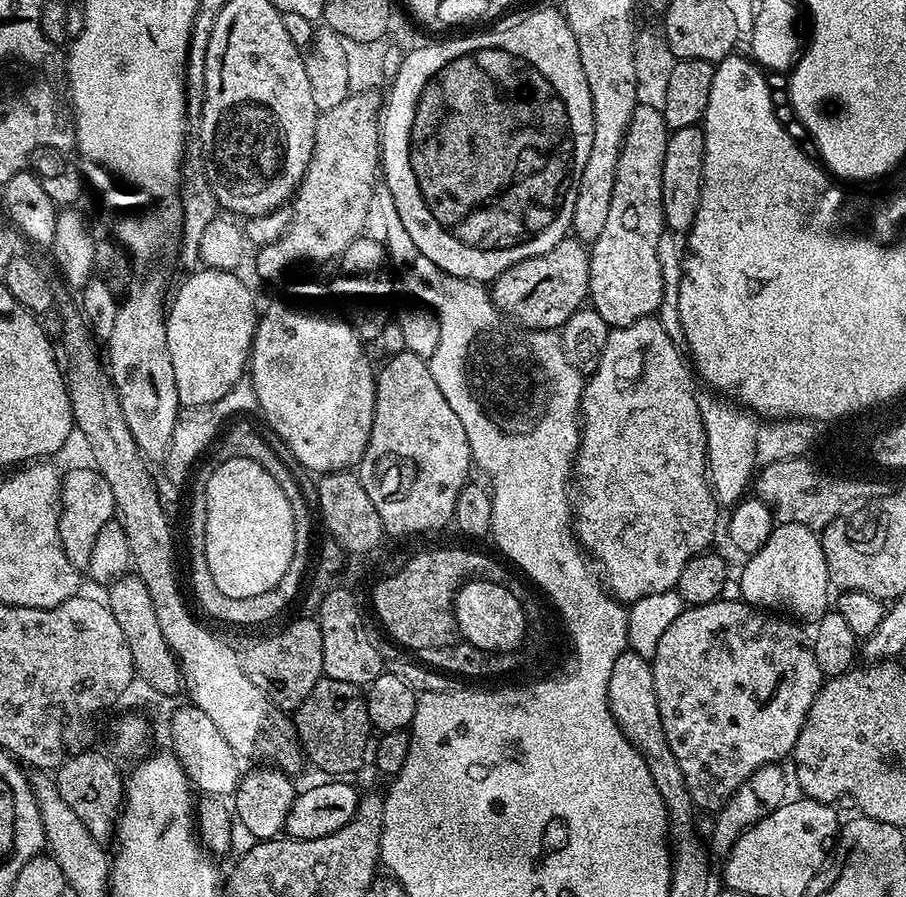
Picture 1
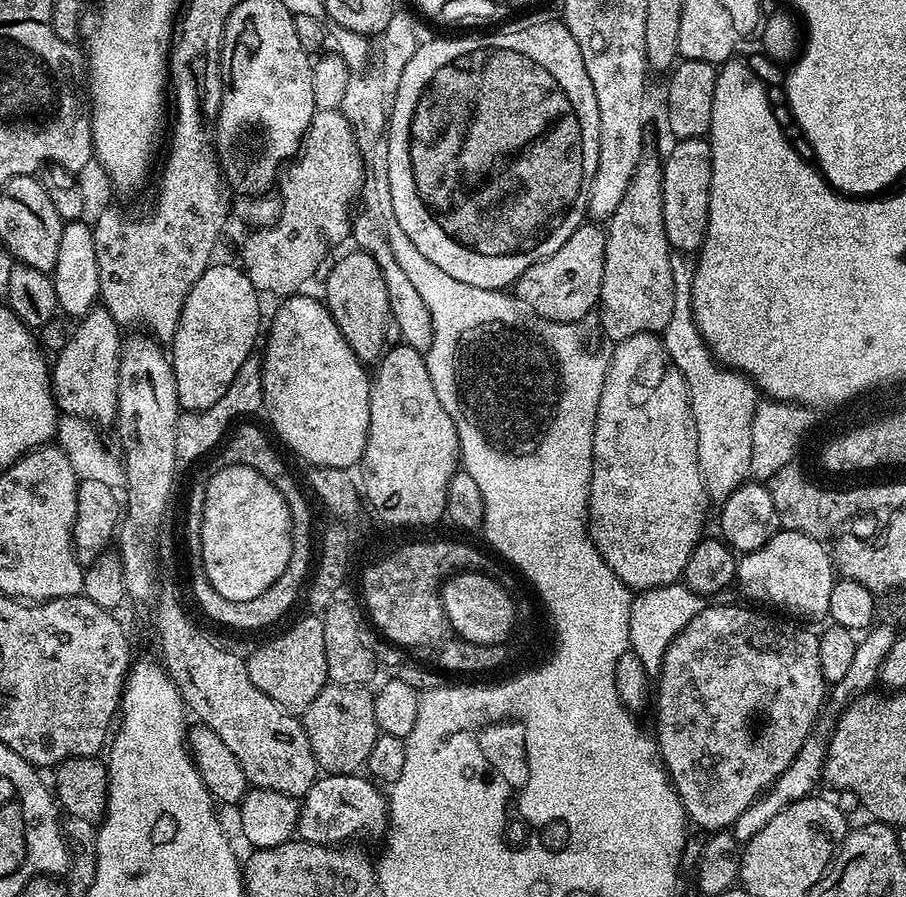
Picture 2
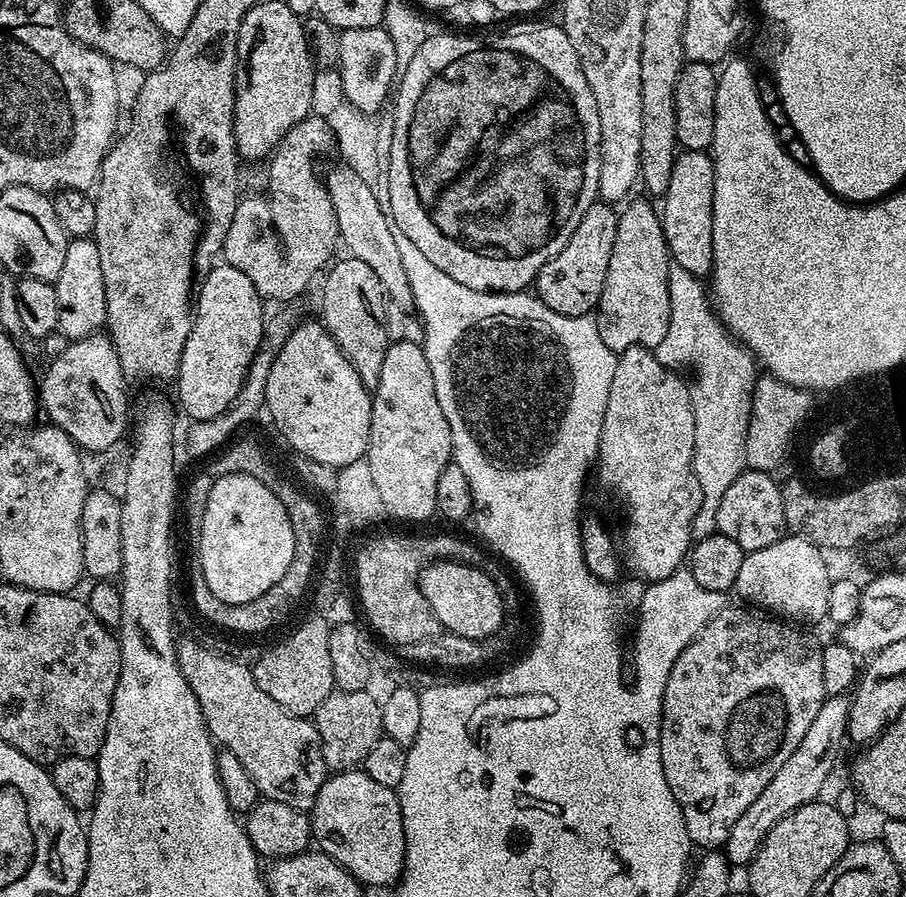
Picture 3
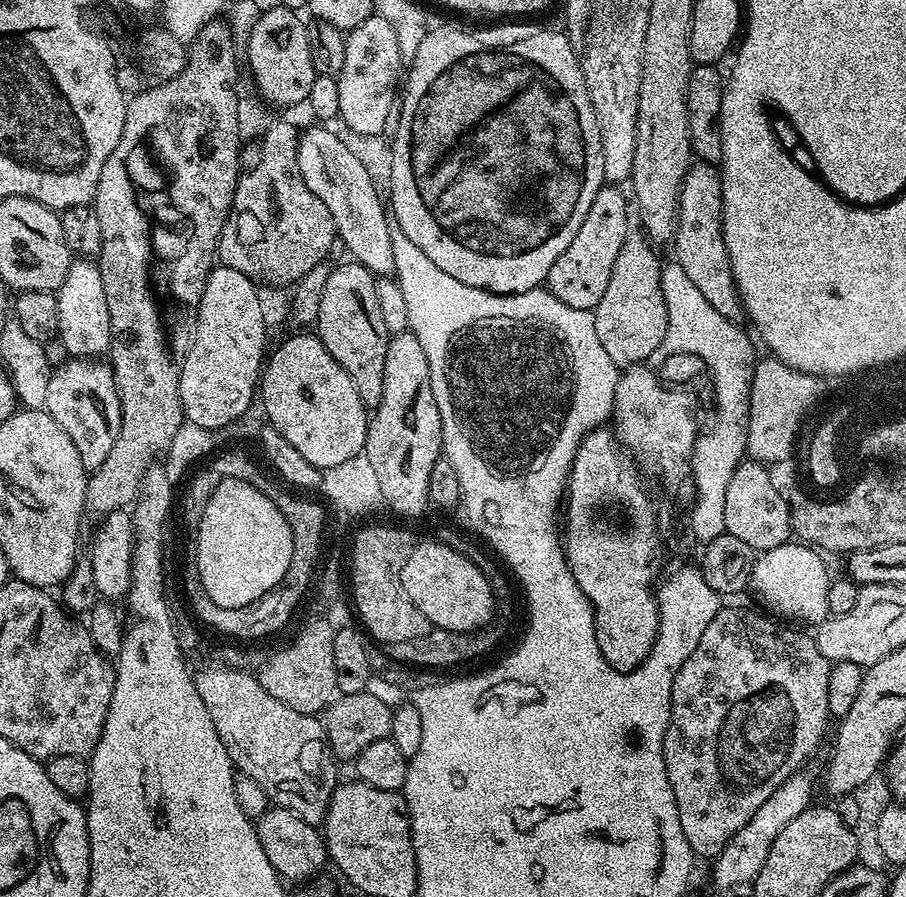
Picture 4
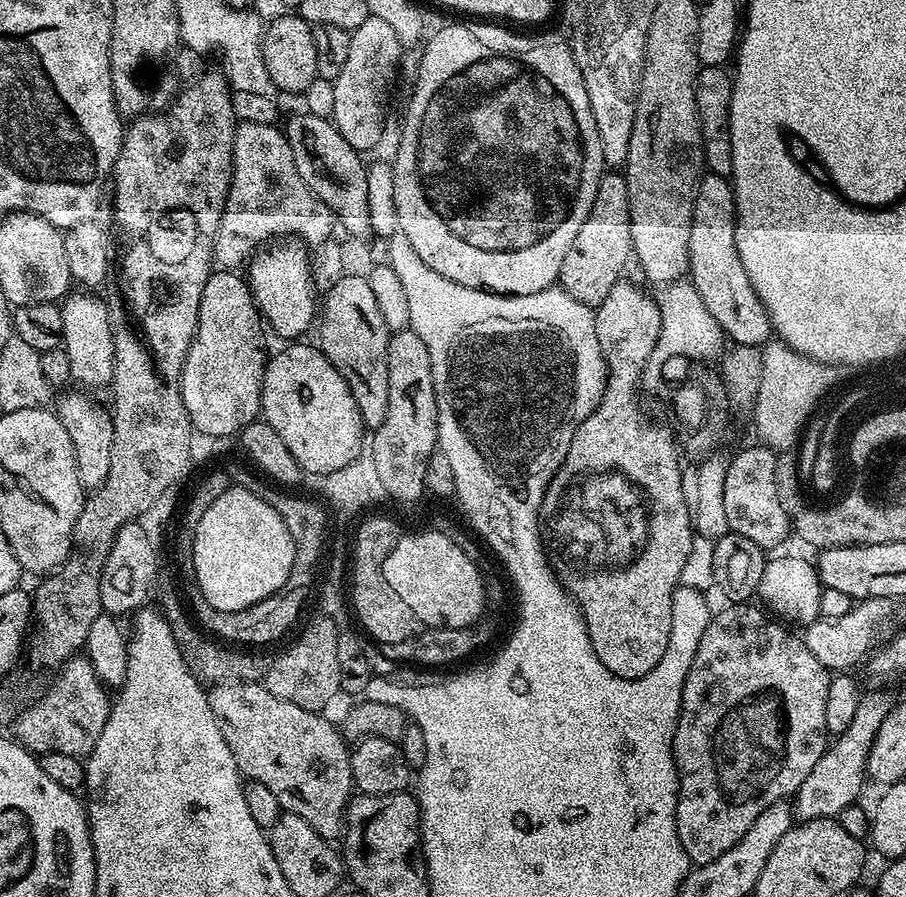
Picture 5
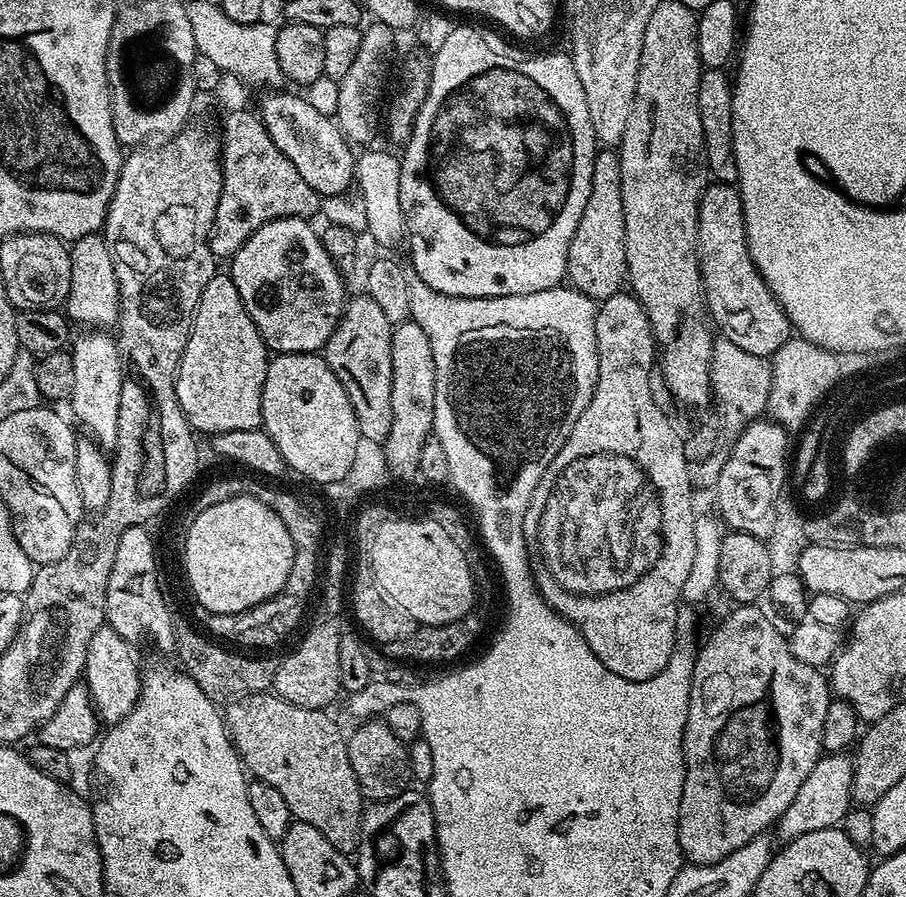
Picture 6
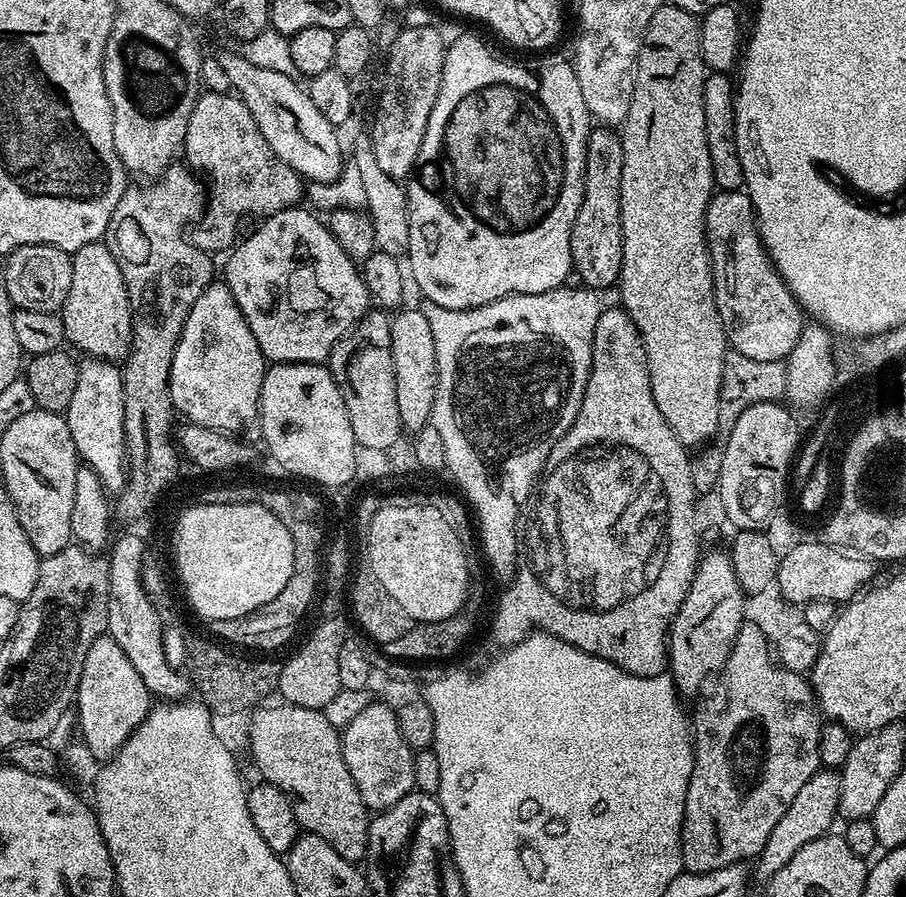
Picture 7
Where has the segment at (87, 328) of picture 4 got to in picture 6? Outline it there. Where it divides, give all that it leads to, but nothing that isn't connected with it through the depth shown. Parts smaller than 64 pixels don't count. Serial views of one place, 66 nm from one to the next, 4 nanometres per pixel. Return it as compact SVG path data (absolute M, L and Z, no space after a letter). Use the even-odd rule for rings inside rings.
M88 330L83 334L85 336L80 336L77 340L75 337L70 348L74 362L74 390L70 397L70 405L72 404L73 414L80 419L79 427L84 427L88 431L85 433L101 448L112 450L118 433L118 406L122 386L126 381L126 361L119 343L113 337L111 340L107 331Z

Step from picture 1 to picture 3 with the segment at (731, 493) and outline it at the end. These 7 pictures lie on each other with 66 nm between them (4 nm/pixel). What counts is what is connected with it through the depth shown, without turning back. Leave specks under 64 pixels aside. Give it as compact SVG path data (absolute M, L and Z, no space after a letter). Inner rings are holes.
M669 263L667 289L670 293L670 325L667 327L666 337L662 338L662 342L653 349L658 362L662 362L667 368L676 370L679 369L678 366L692 366L697 371L689 387L695 416L695 456L692 464L695 467L695 477L698 478L698 484L703 492L703 504L692 523L692 535L696 540L716 532L719 503L722 502L727 487L747 469L746 440L753 392L760 373L752 353L732 336L719 320L719 316L711 306L707 289L705 285L703 288L702 284L703 281L699 277L690 274L679 264Z

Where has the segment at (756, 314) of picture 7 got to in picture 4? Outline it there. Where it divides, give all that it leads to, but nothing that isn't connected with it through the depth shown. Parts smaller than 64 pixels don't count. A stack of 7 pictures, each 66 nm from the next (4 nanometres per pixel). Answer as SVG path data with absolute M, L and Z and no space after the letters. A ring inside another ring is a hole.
M694 162L688 167L680 191L680 209L676 211L675 244L675 263L686 270L687 277L695 283L695 287L719 314L727 319L739 321L742 316L742 301L740 290L734 282L730 258L726 254L722 182L717 165Z

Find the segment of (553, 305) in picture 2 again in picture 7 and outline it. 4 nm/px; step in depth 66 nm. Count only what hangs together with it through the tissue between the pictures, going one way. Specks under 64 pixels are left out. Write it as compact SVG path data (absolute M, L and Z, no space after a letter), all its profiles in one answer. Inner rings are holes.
M608 126L589 131L584 171L582 206L572 223L572 267L581 275L583 287L605 290L617 283L622 270L622 142L620 132Z

